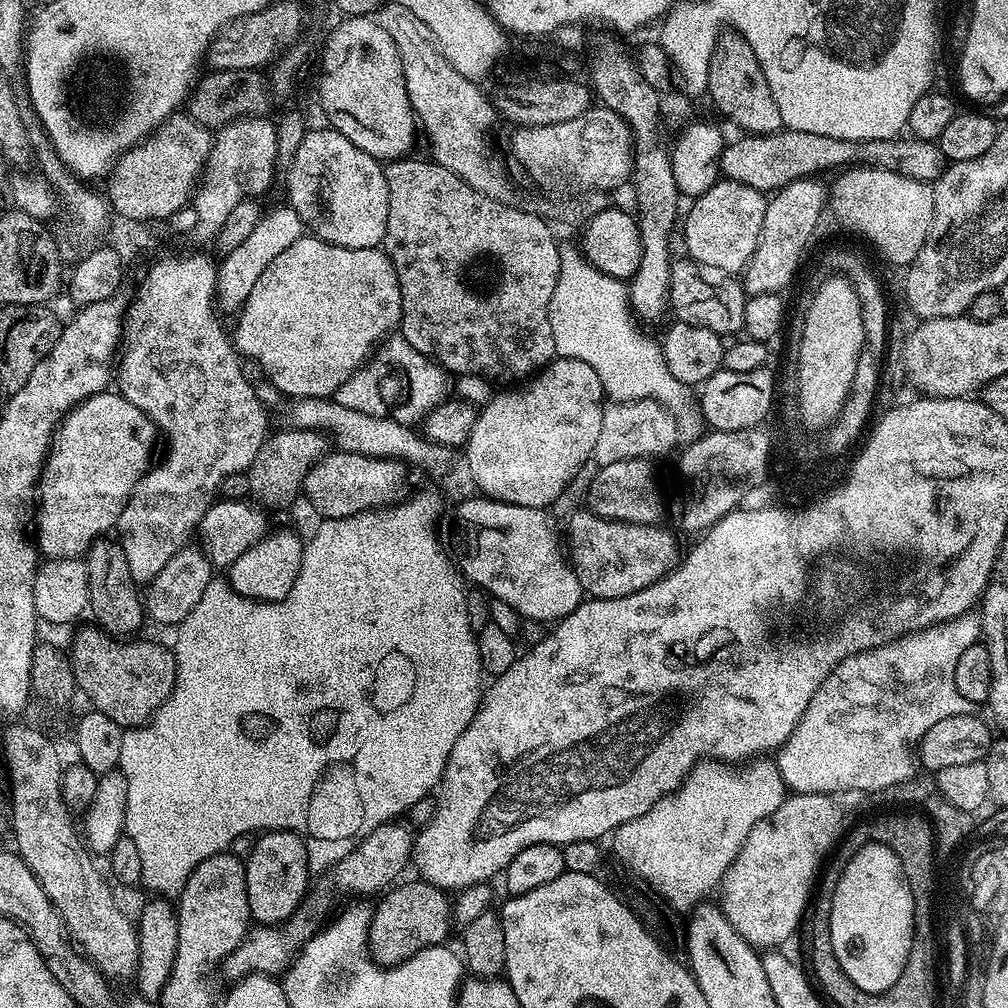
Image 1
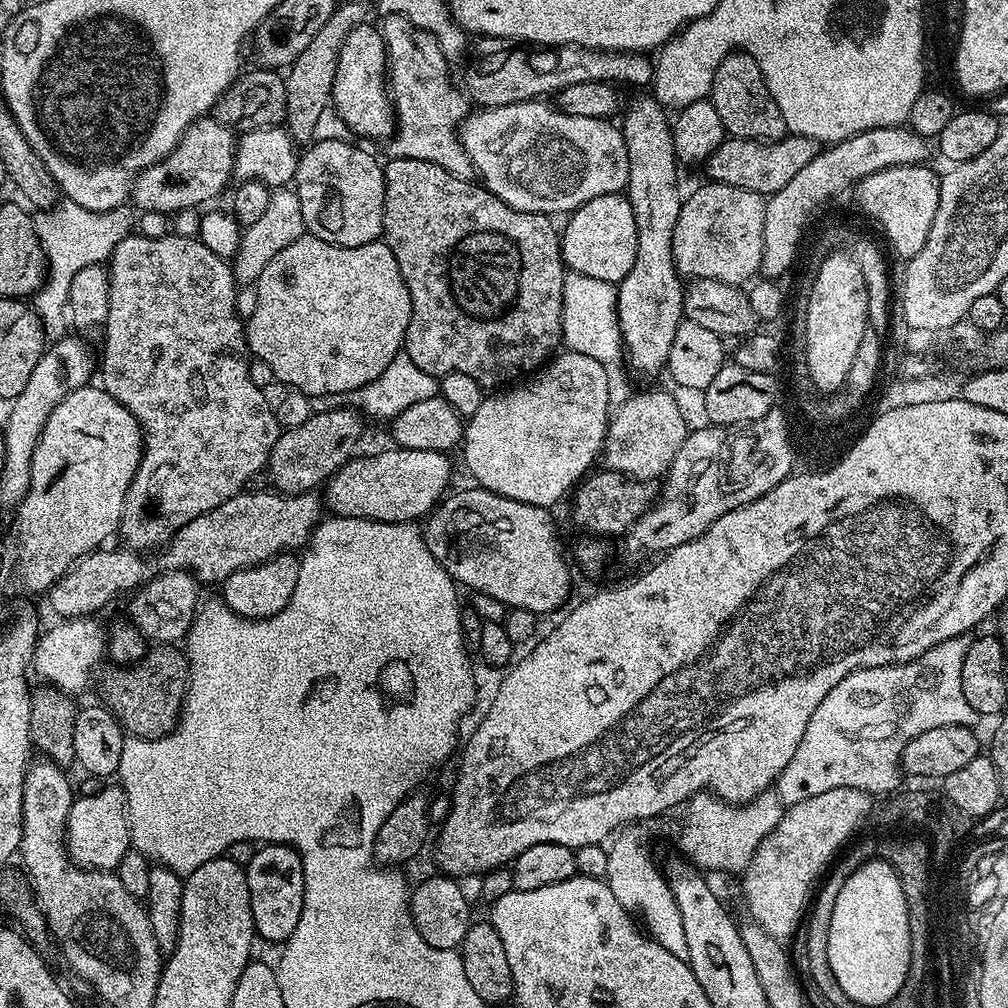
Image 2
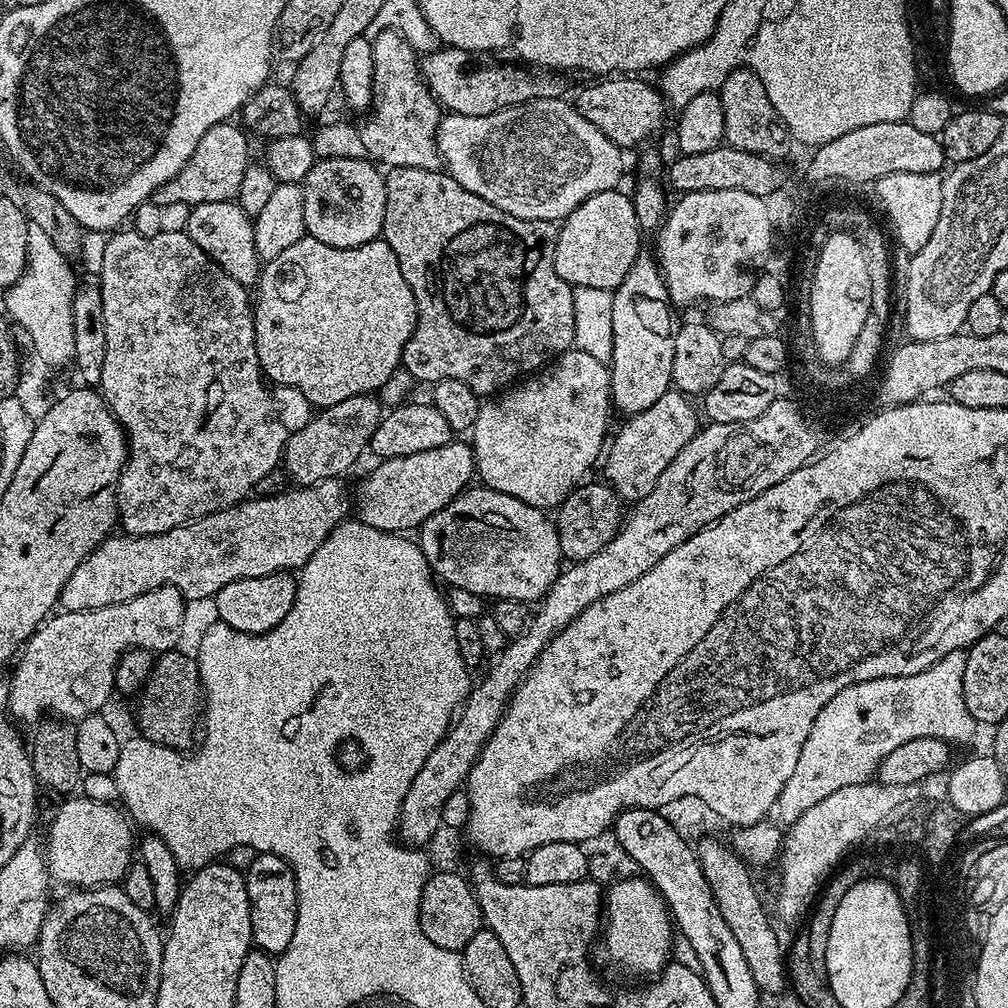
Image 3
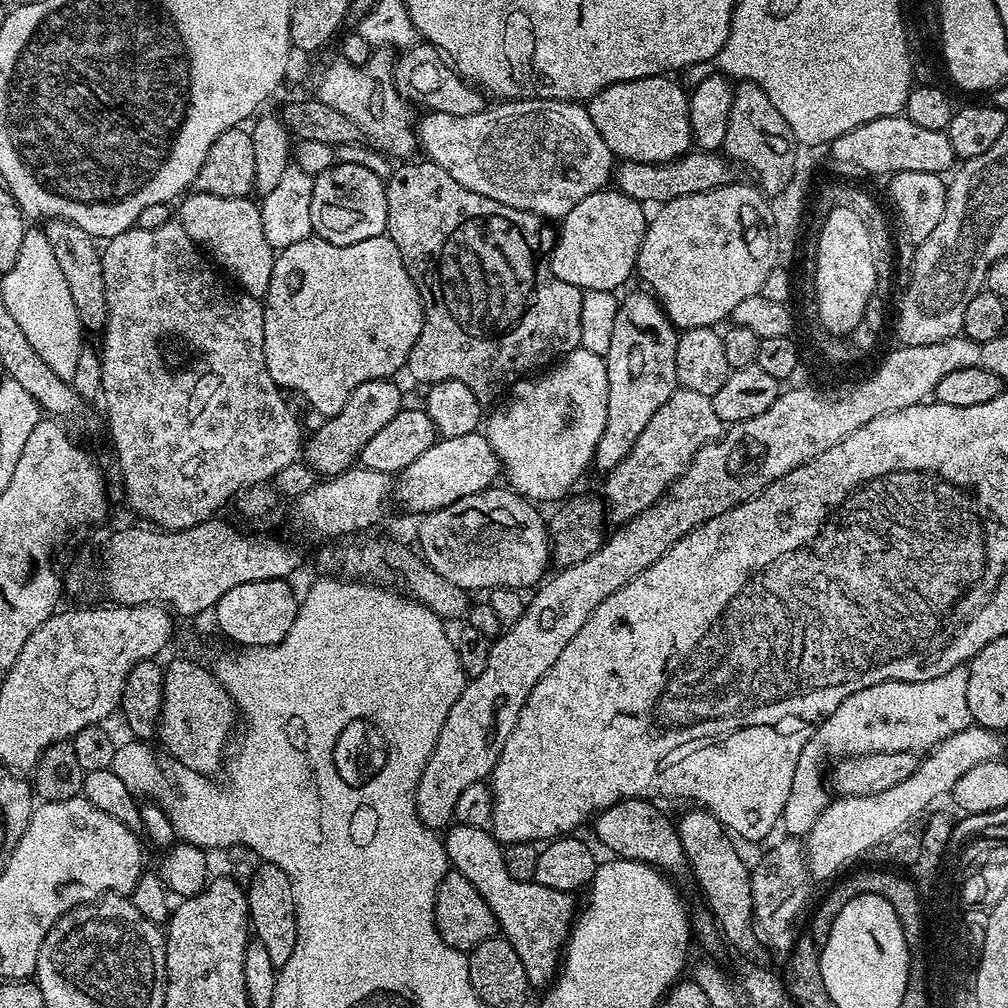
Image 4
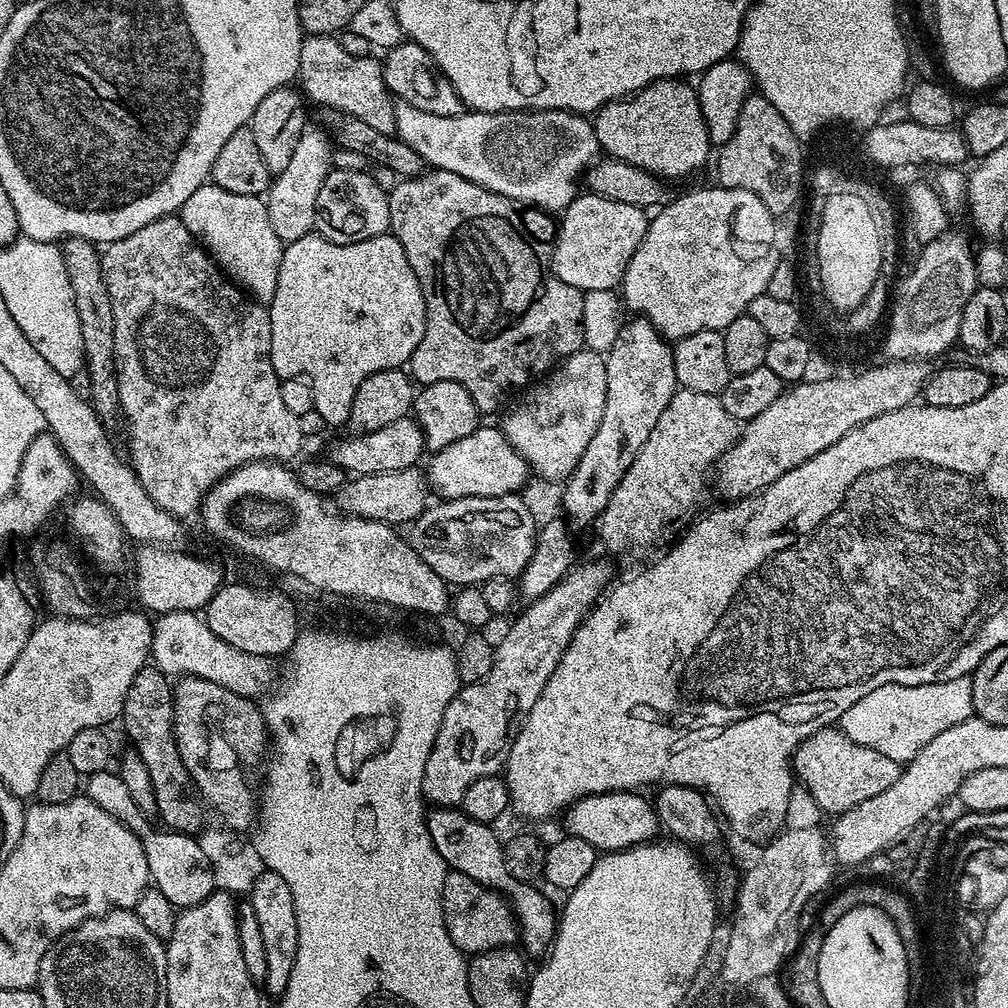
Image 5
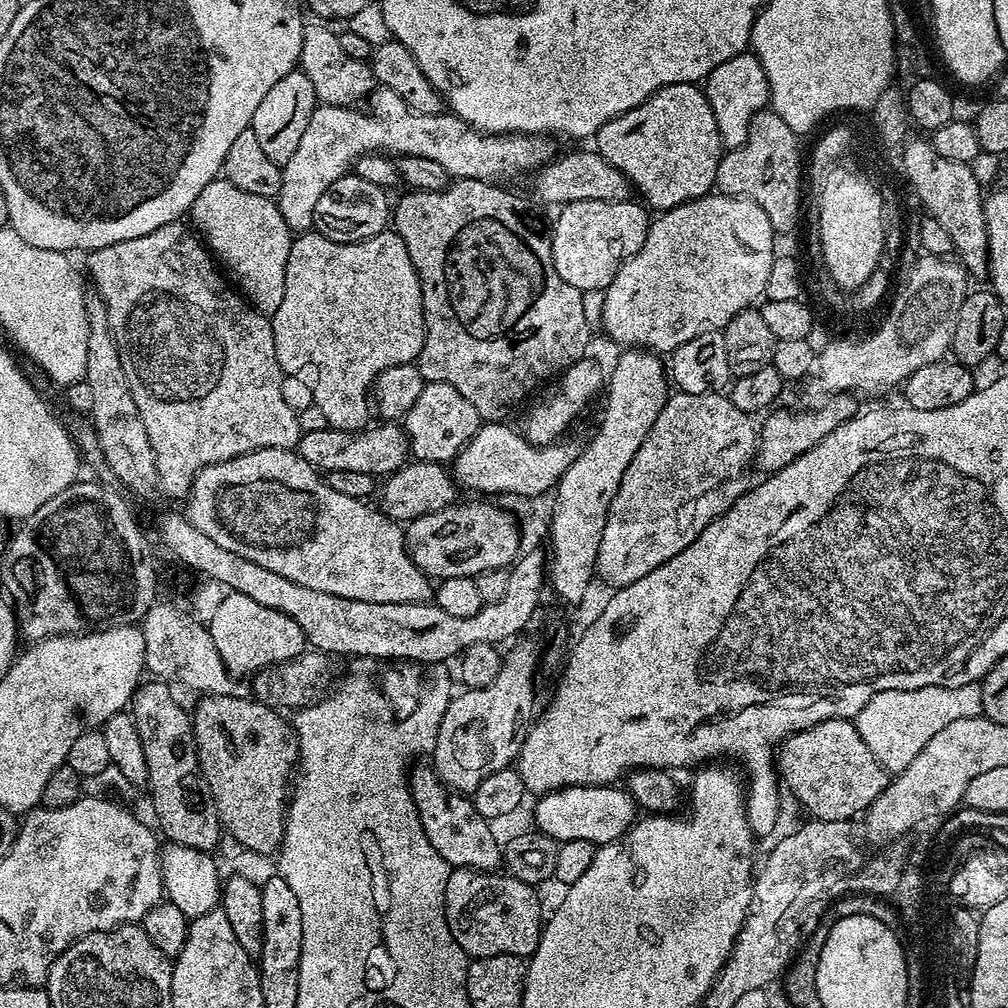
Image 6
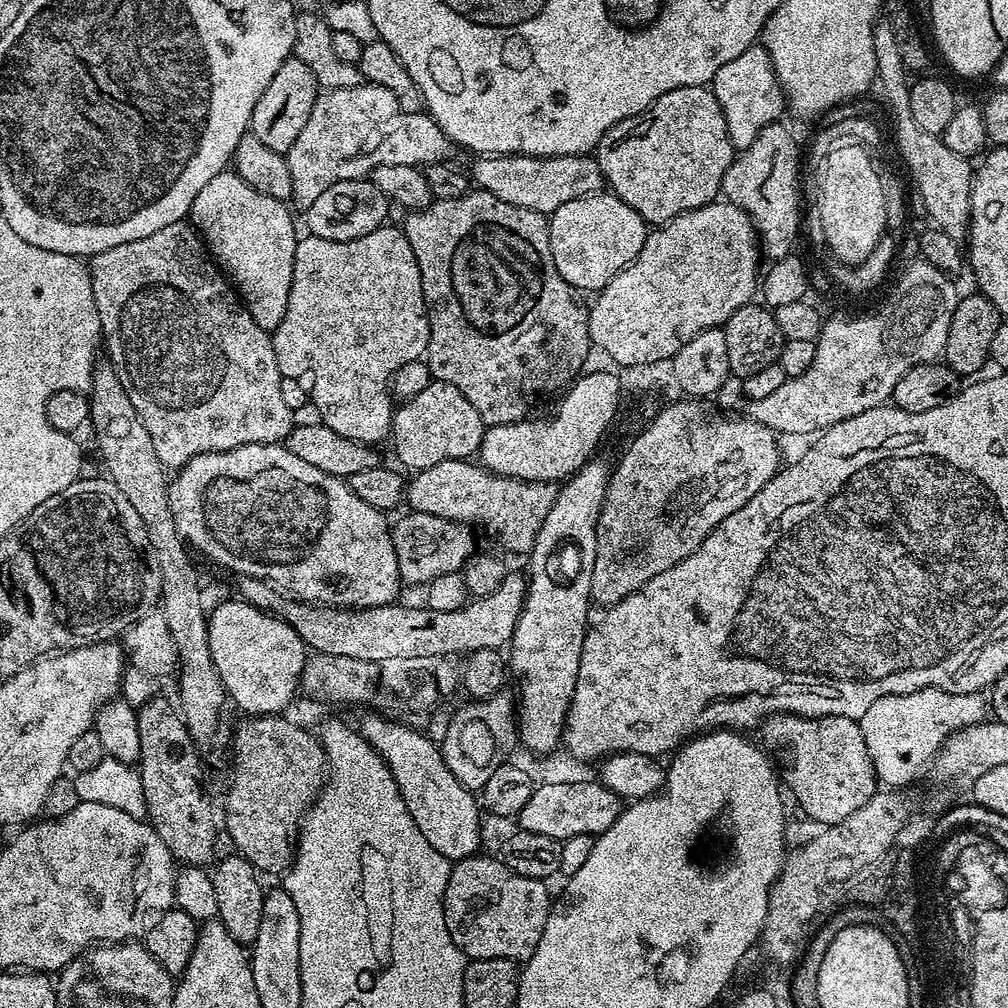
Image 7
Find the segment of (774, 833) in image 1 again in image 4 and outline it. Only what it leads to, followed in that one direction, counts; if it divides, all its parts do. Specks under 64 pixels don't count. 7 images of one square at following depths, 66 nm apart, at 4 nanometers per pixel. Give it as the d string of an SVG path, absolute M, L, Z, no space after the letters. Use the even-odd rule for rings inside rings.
M969 726L958 734L940 741L921 759L920 765L898 786L865 796L840 796L836 801L825 803L822 814L814 822L806 837L806 859L808 870L816 875L826 876L835 871L846 859L851 859L857 852L863 851L868 844L876 843L880 836L887 835L899 827L908 816L927 813L939 796L947 797L954 782L987 760L999 760L1005 754L1004 744L1000 741L1001 733L991 728Z

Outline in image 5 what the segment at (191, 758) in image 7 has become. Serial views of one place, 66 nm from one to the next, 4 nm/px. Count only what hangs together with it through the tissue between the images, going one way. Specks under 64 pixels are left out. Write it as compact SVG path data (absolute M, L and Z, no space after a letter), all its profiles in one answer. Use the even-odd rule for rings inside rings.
M146 666L141 672L134 674L134 682L130 682L130 690L126 690L122 721L124 720L124 728L132 739L131 747L142 758L142 762L146 762L146 770L150 770L150 782L154 786L156 799L155 813L168 823L164 824L171 831L196 834L206 824L205 805L194 791L192 775L188 773L178 754L176 736L172 733L173 691L173 681L165 673L155 666Z

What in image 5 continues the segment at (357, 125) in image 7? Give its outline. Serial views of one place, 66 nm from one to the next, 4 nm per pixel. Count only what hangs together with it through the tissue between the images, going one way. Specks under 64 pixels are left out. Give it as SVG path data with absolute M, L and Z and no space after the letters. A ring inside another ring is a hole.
M403 102L395 105L395 135L406 142L424 159L425 165L441 168L450 174L458 174L491 192L515 200L521 206L537 204L559 213L578 195L576 183L581 183L588 169L596 163L602 149L591 119L575 112L563 112L557 108L525 110L522 112L473 112L466 110L461 116L426 114ZM324 130L319 131L302 132L286 170L274 176L266 193L270 224L274 226L274 234L278 234L278 238L285 242L309 235L316 227L318 190L322 190L322 182L333 167L334 151L334 144L329 133Z

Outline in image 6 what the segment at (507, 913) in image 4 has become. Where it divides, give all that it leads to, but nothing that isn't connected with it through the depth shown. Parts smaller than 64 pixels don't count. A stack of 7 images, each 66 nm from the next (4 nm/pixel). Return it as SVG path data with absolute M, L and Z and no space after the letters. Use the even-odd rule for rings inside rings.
M431 766L413 767L410 772L412 797L418 810L418 818L422 822L422 830L446 858L452 868L473 868L479 872L490 872L499 869L502 864L502 848L490 834L490 826L482 814L478 814L473 801L463 792L454 792L440 781L436 769Z

